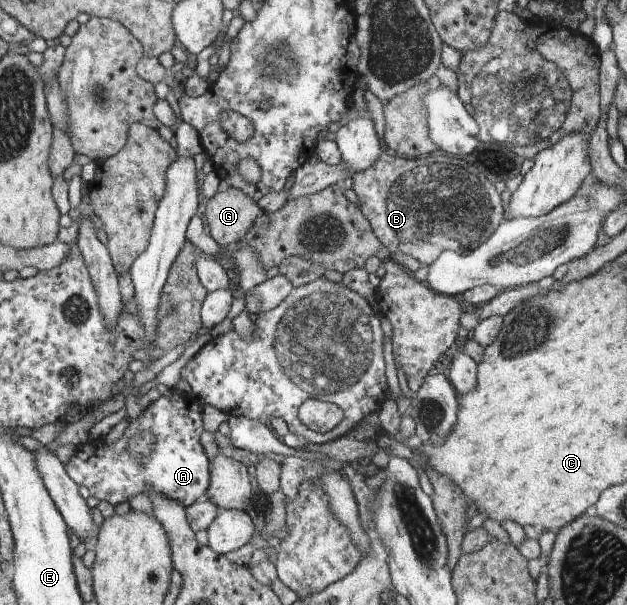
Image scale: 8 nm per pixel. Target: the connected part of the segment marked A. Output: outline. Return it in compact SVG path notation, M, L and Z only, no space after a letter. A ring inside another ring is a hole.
M172 389L170 395L160 397L146 407L137 419L130 420L116 443L89 439L85 444L77 445L65 469L79 486L84 485L90 491L91 496L100 501L108 501L113 506L130 501L138 493L147 495L149 486L188 507L204 498L211 480L211 475L208 475L211 463L200 445L200 433L202 415L195 394L184 395ZM146 431L150 431L156 441L152 445L152 453L140 463L128 453L127 445L132 437Z

